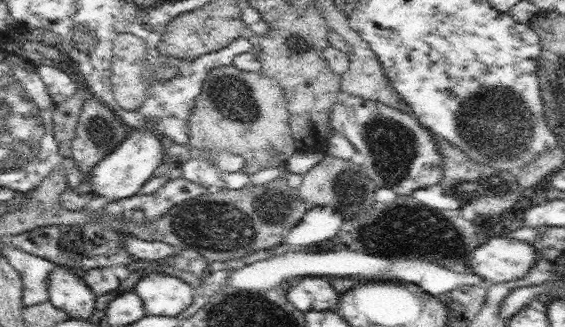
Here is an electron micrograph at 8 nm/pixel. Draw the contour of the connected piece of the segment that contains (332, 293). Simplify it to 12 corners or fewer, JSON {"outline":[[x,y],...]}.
{"outline":[[302,277],[288,289],[300,311],[334,310],[340,294],[327,277]]}

